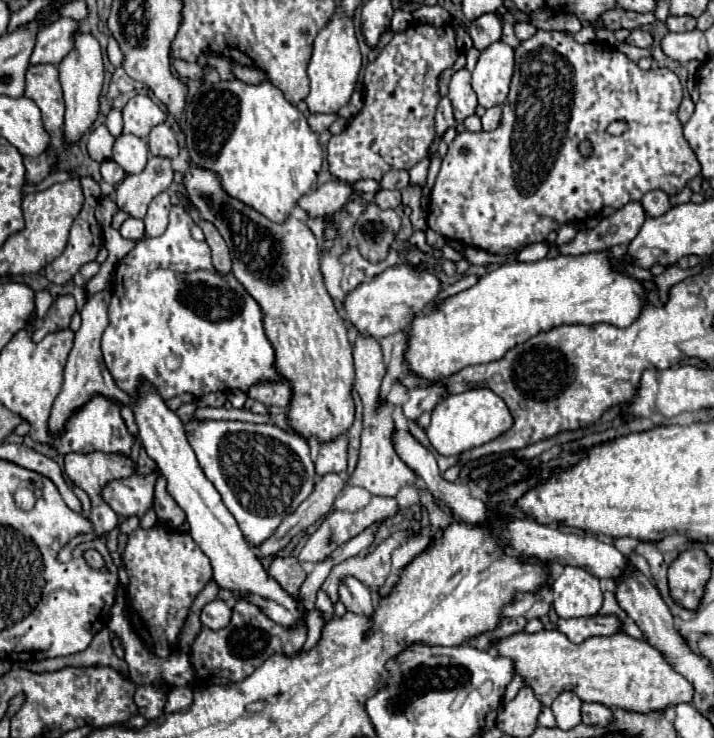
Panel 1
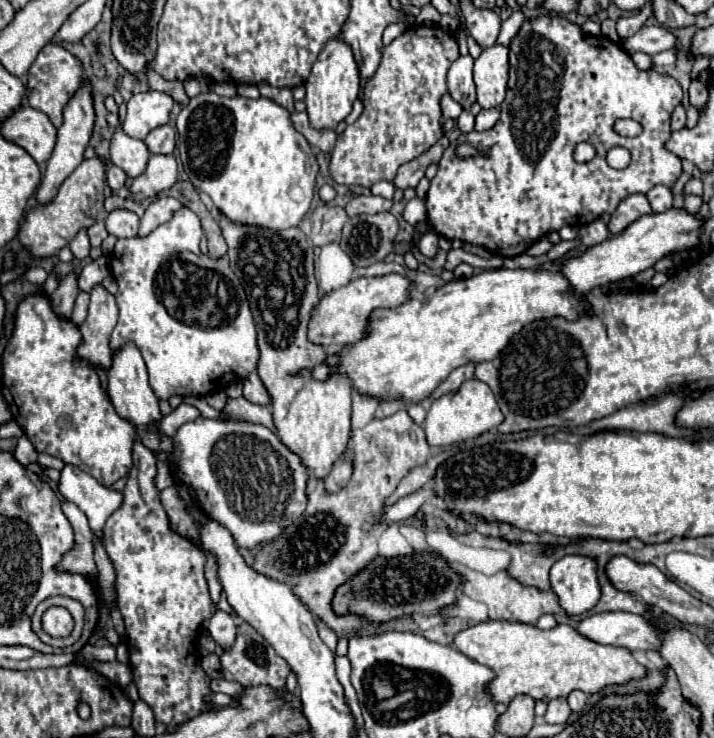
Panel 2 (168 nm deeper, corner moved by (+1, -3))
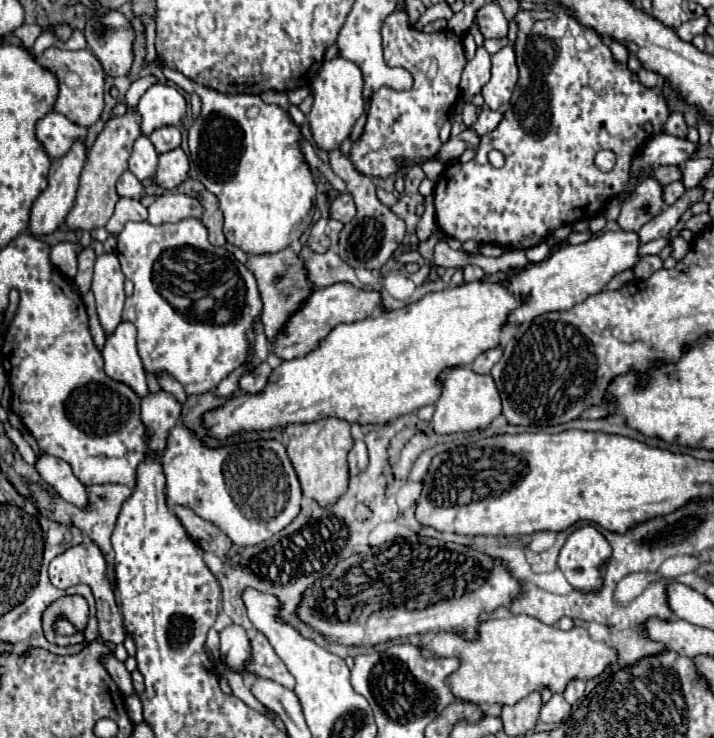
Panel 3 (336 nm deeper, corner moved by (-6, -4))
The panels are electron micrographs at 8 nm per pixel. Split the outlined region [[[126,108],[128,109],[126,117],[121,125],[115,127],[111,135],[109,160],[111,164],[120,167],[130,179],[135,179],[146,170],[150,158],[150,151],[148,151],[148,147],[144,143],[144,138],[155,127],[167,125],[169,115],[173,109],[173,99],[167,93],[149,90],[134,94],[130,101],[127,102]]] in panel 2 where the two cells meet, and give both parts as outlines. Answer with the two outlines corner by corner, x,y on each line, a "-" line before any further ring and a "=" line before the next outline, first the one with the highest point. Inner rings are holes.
149,90
134,94
126,108
126,117
121,123
124,133
134,139
144,140
155,127
167,125
173,99
167,93
=
121,125
113,130
109,153
111,164
120,167
130,179
142,175
150,158
150,151
148,151
144,140
129,137
124,133

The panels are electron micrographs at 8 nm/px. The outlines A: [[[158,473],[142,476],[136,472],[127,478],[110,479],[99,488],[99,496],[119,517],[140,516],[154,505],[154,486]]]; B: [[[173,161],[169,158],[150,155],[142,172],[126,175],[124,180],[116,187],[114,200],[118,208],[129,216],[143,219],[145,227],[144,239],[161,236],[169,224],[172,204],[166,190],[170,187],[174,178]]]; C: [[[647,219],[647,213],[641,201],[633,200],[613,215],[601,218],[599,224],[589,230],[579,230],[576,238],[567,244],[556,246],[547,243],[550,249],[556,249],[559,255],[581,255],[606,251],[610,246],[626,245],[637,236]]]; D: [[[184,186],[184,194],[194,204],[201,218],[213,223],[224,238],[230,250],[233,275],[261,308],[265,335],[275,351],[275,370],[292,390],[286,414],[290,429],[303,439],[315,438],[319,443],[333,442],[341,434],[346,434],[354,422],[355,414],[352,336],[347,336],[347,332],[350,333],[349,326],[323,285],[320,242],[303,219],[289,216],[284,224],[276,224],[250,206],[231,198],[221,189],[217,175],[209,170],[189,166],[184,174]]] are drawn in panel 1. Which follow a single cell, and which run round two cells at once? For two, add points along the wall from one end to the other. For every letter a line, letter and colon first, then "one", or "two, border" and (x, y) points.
A: one
B: two, border (165, 191), (161, 191), (148, 204), (142, 218)
C: one
D: one

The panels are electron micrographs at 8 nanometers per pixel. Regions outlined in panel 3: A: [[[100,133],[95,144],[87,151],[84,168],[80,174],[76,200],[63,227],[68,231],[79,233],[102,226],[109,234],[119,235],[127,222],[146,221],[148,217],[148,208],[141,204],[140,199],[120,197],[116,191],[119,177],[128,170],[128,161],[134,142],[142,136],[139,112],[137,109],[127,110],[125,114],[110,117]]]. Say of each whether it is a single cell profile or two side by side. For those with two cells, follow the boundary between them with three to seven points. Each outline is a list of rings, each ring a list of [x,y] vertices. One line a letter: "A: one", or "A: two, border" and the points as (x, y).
A: two, border (120, 197), (112, 212), (104, 226)

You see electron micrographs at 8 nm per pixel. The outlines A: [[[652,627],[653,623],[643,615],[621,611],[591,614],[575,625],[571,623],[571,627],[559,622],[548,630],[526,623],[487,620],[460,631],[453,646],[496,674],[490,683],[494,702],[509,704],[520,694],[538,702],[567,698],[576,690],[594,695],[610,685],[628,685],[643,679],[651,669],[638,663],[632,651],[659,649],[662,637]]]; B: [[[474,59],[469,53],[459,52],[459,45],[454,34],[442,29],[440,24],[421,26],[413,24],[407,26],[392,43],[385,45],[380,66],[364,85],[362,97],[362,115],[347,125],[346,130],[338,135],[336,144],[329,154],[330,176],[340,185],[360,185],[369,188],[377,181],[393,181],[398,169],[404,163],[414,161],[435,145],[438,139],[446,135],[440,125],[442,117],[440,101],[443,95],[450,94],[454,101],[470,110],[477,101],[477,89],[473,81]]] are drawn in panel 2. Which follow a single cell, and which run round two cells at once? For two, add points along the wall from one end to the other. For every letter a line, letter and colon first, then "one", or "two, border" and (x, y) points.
A: two, border (574, 625), (586, 638), (602, 644), (625, 647), (631, 651)
B: two, border (462, 54), (447, 71), (447, 93)

